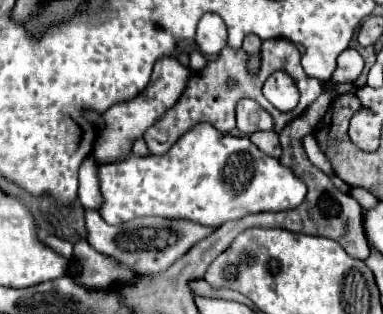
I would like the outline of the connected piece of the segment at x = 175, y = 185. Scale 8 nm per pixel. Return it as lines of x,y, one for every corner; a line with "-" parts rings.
197,123
195,127
191,127
163,155
145,155
145,157
127,155
121,161
99,165
97,177
99,177
99,191
103,197
99,213
109,225
125,223
135,217
153,215
153,217
183,217
197,221
201,225
221,227
225,221
241,219
249,213
295,209
297,205
303,203
307,193
303,181
289,167
283,167
279,159
265,155
259,147
251,143
249,137
223,135
209,123

